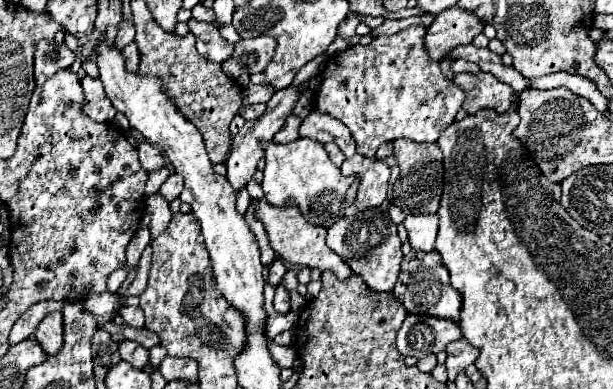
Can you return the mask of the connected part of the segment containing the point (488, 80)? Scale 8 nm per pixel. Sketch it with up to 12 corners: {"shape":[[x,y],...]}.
{"shape":[[457,73],[467,113],[505,113],[517,95],[491,73]]}

